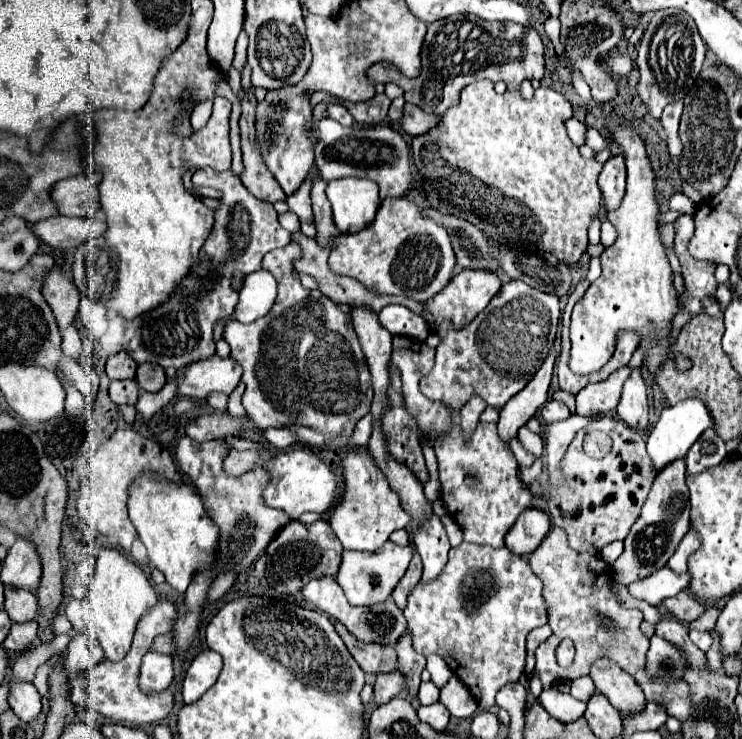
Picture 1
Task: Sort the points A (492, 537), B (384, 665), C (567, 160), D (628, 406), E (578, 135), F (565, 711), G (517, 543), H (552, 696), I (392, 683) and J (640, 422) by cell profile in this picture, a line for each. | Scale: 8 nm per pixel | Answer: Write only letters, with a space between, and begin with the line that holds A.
A
B
C
D J
E
F H
G
I

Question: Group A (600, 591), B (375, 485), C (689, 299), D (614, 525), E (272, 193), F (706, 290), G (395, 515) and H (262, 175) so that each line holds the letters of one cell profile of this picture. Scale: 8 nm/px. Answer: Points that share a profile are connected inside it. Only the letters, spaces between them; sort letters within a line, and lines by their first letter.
A
B G
C F
D
E H

